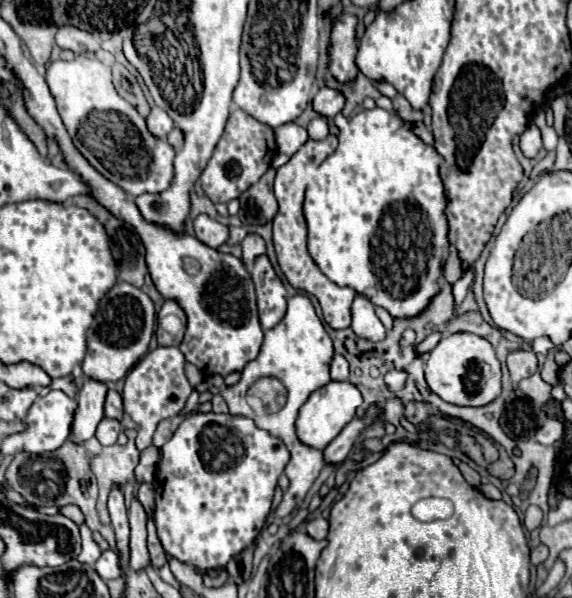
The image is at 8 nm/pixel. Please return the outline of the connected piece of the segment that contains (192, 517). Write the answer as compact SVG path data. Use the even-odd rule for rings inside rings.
M194 413L188 415L184 419L184 423L180 423L180 427L176 429L176 433L172 435L172 439L160 449L160 461L158 461L158 471L156 471L156 479L154 479L154 493L156 493L156 529L158 529L158 537L162 541L164 551L188 565L198 567L198 571L208 573L212 569L224 569L228 565L230 559L234 559L236 555L240 555L244 549L248 549L258 533L262 531L268 515L270 515L270 507L272 507L272 497L274 491L278 487L278 477L284 471L284 467L288 465L288 449L284 447L284 443L280 443L280 439L268 435L268 431L262 431L256 427L256 423L248 417L240 417L240 415L218 415L218 413Z

